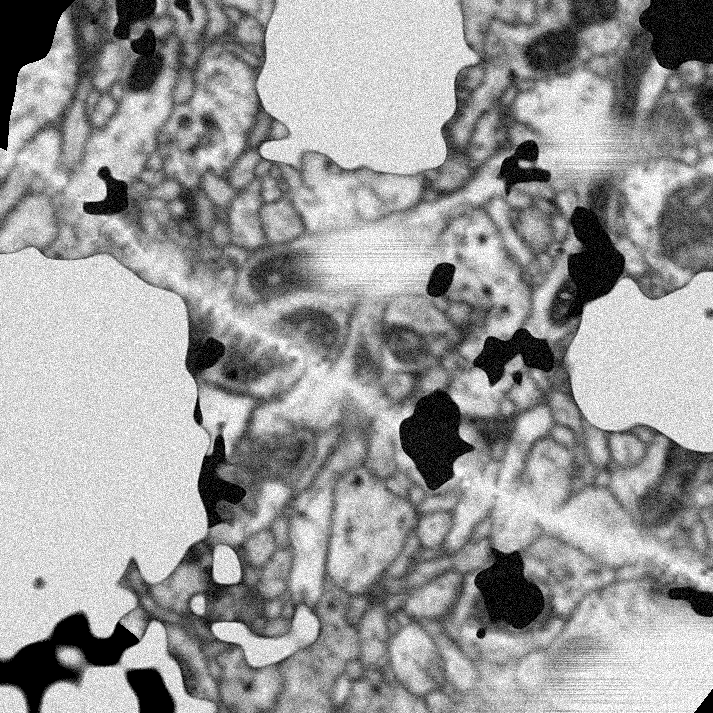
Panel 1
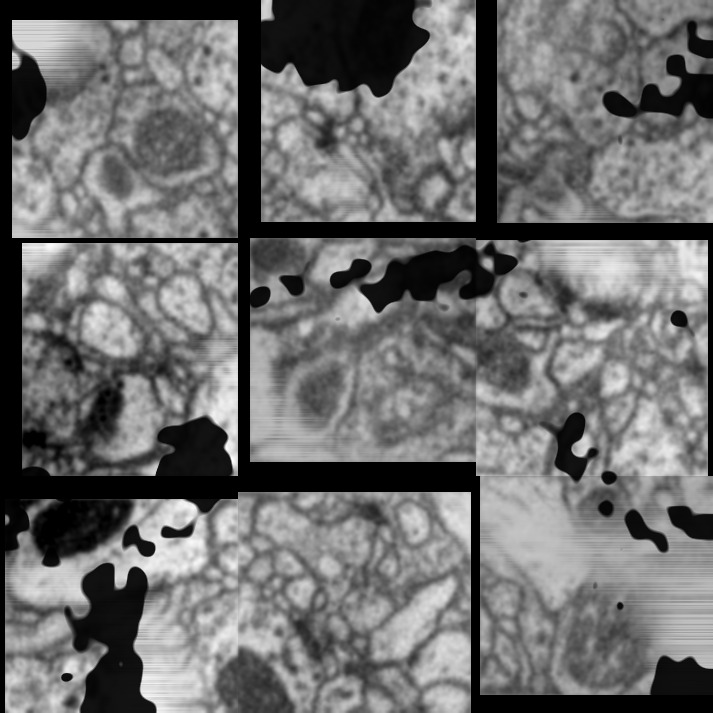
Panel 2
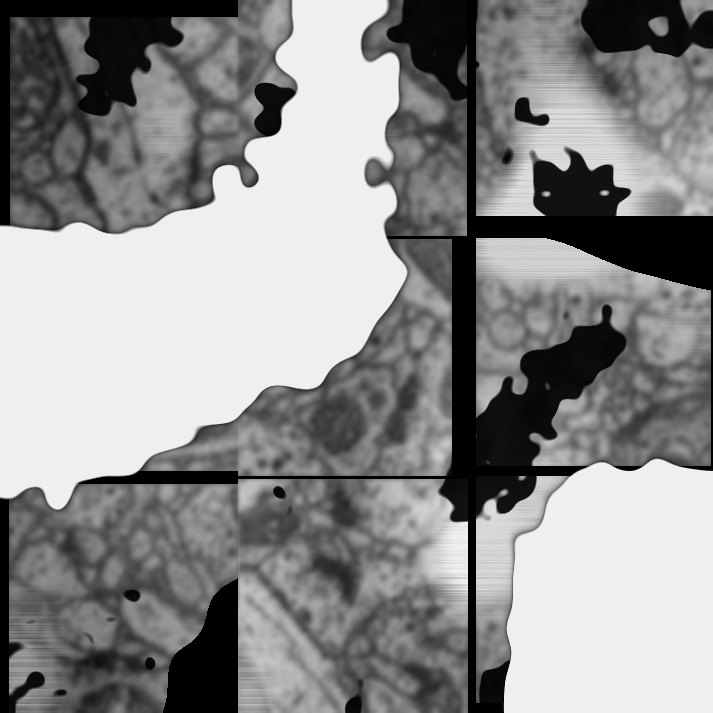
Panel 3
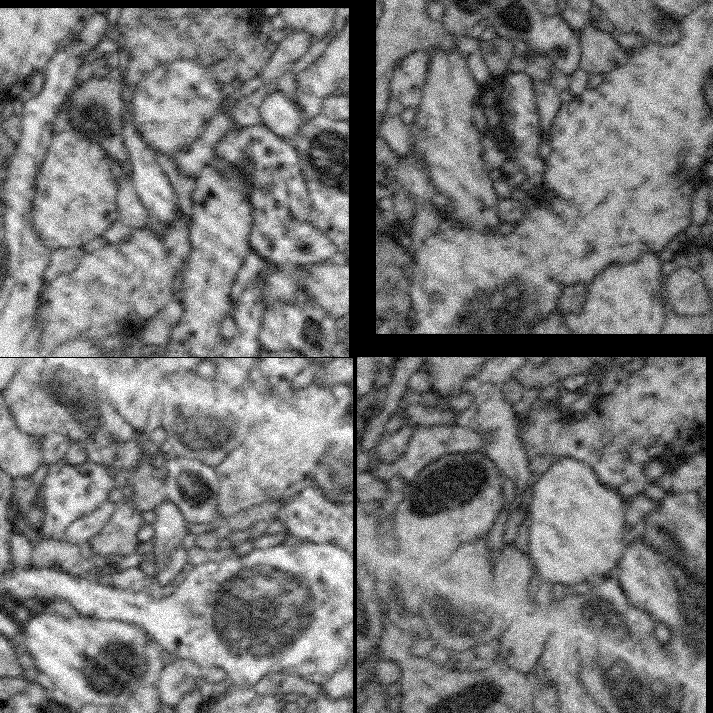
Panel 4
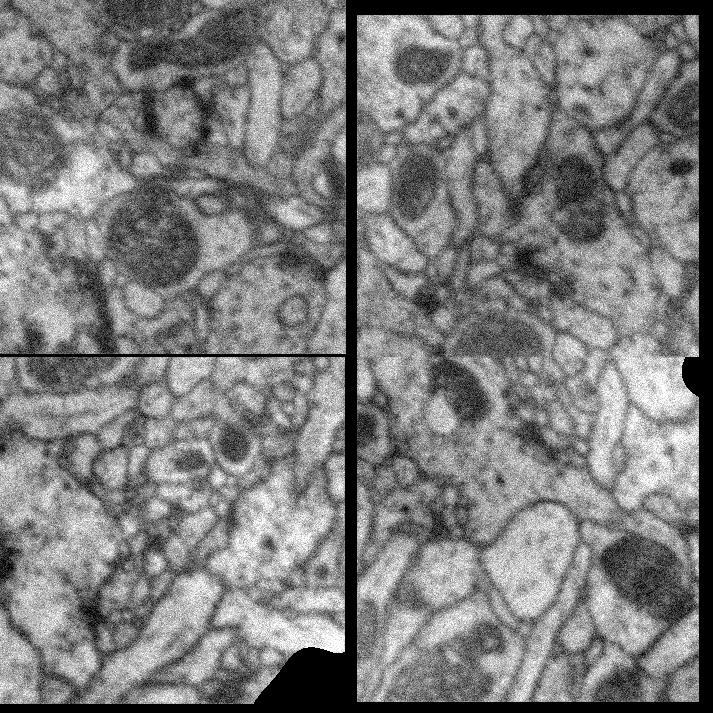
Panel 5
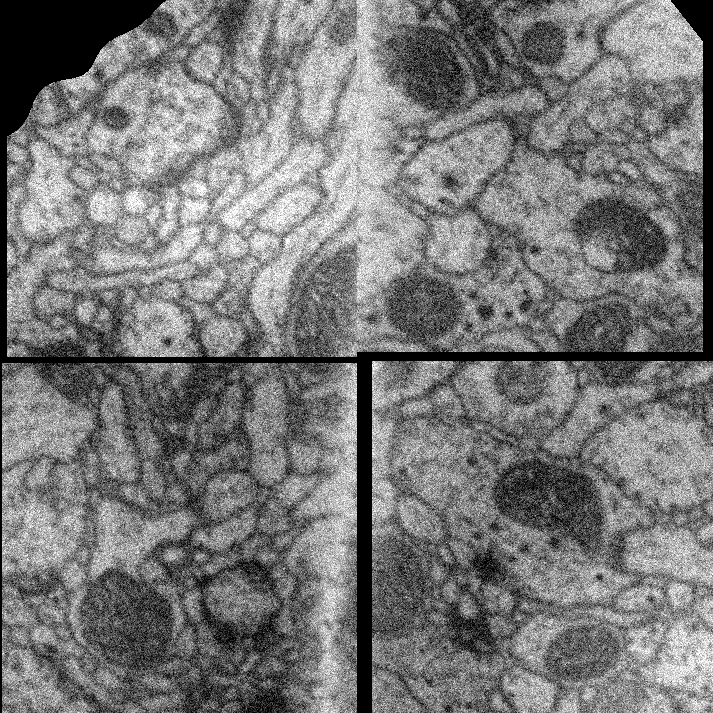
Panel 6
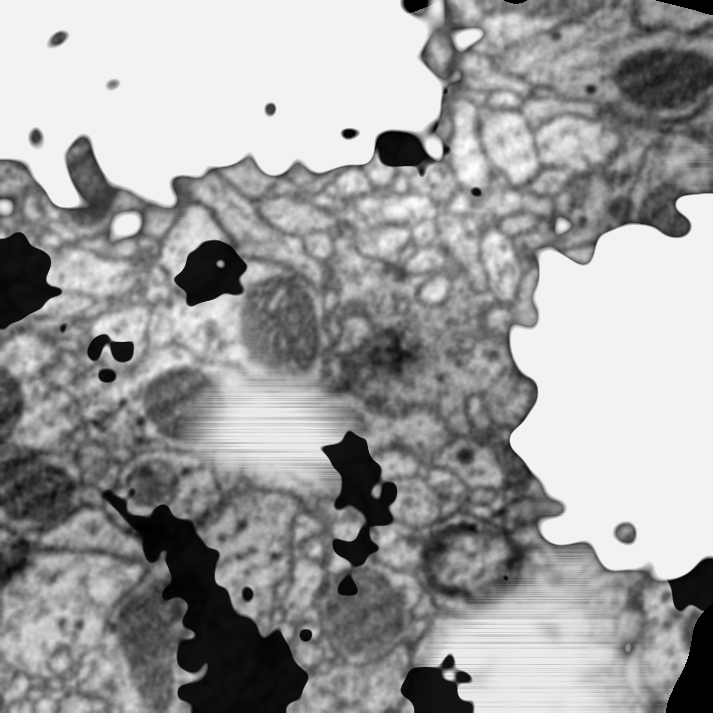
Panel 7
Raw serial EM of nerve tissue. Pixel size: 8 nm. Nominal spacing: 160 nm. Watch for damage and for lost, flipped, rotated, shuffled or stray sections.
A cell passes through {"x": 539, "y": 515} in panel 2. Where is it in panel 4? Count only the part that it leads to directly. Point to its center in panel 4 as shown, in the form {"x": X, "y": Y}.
{"x": 617, "y": 329}

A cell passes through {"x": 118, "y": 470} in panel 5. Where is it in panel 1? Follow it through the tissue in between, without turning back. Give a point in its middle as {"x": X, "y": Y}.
{"x": 280, "y": 223}

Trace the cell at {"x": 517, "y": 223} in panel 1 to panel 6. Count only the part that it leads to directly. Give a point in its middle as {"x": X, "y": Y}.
{"x": 239, "y": 600}

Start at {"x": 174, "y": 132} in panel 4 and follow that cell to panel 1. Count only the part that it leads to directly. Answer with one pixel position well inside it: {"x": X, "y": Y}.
{"x": 412, "y": 651}

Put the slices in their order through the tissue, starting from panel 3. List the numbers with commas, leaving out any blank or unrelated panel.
3, 2, 7, 6, 5, 4, 1

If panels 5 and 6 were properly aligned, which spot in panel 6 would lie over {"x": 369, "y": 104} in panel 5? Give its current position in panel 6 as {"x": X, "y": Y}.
{"x": 651, "y": 693}

